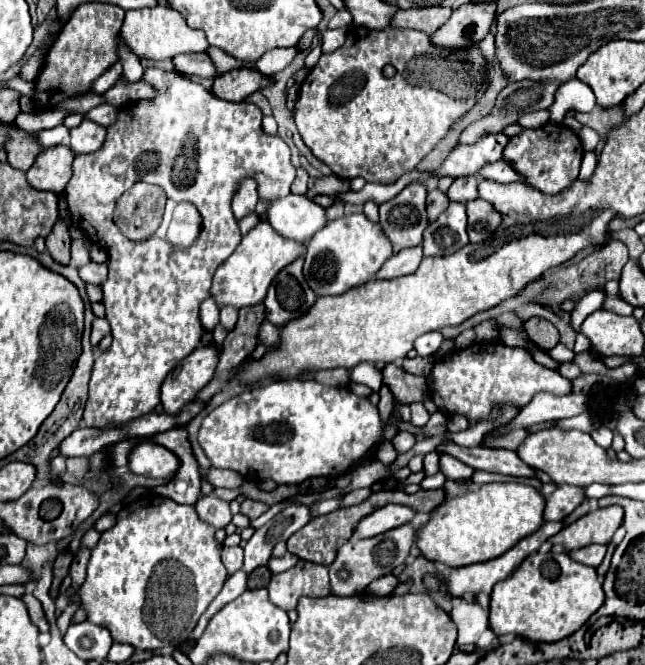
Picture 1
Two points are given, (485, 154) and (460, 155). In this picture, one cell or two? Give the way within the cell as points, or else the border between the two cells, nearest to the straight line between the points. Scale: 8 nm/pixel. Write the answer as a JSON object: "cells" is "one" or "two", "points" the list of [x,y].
{"cells":"one","points":[[474,149]]}

